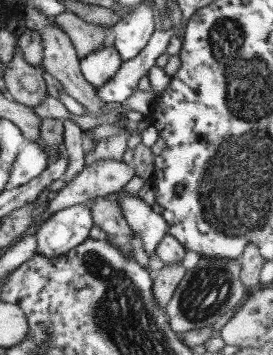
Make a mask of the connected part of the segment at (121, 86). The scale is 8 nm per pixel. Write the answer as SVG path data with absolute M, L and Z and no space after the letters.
M169 25L167 30L155 31L135 57L121 62L113 77L96 88L95 96L101 103L121 103L136 90L137 81L146 75L148 69L154 66L157 56L165 51L177 26Z

